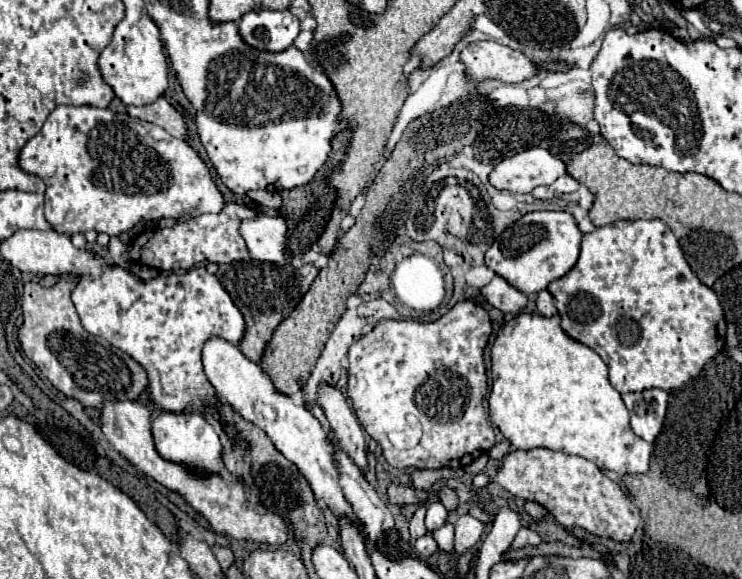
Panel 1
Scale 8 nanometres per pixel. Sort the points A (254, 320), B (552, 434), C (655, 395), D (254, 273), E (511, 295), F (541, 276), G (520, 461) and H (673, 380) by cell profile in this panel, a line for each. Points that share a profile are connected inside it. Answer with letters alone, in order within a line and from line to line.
A D
B
C
E
F
G
H

